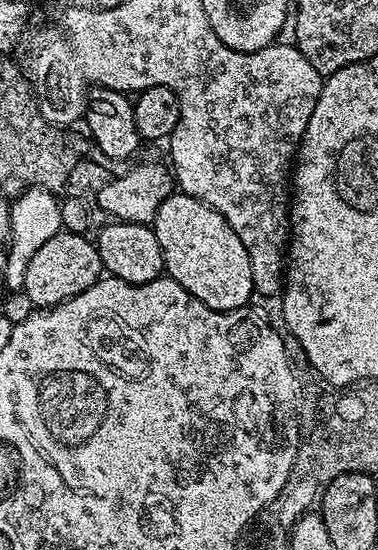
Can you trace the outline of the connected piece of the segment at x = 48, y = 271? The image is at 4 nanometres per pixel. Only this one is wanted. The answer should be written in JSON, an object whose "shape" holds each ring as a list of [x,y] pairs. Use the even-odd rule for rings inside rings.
{"shape":[[[66,229],[58,231],[37,253],[33,253],[33,261],[29,261],[29,269],[25,269],[25,281],[21,291],[26,295],[32,308],[46,309],[56,307],[59,303],[69,301],[85,289],[89,289],[104,274],[105,268],[99,248],[94,242],[87,240],[86,234]]]}

